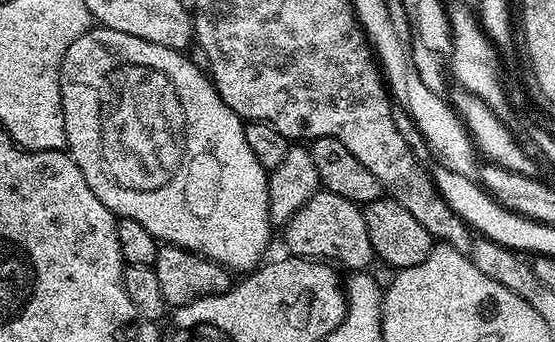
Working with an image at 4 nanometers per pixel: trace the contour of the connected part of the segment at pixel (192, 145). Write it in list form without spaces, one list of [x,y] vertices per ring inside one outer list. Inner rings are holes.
[[[92,27],[89,28],[88,32],[83,33],[81,37],[74,39],[74,43],[70,43],[70,51],[66,51],[66,55],[64,56],[62,85],[64,130],[66,131],[66,139],[68,140],[66,151],[74,159],[74,163],[78,163],[82,175],[86,175],[86,183],[90,183],[90,191],[94,191],[94,195],[98,195],[98,199],[102,199],[102,203],[110,212],[116,214],[117,218],[125,217],[126,219],[134,219],[134,223],[142,223],[142,227],[146,227],[146,231],[150,231],[150,235],[154,235],[157,242],[177,245],[183,249],[200,253],[203,257],[209,257],[212,261],[217,261],[217,263],[224,266],[225,269],[235,271],[237,274],[247,274],[261,264],[262,258],[260,259],[260,256],[267,251],[268,240],[271,239],[272,232],[274,232],[272,217],[268,214],[268,173],[262,167],[262,163],[258,163],[258,159],[254,159],[254,151],[250,151],[250,143],[246,143],[245,122],[233,109],[226,107],[226,103],[220,98],[216,86],[212,83],[211,76],[205,70],[195,66],[191,62],[190,57],[181,52],[181,50],[171,49],[170,47],[158,47],[158,43],[146,43],[146,39],[138,39],[134,35],[122,35],[122,31],[114,31],[113,29],[105,29],[103,27]]]

